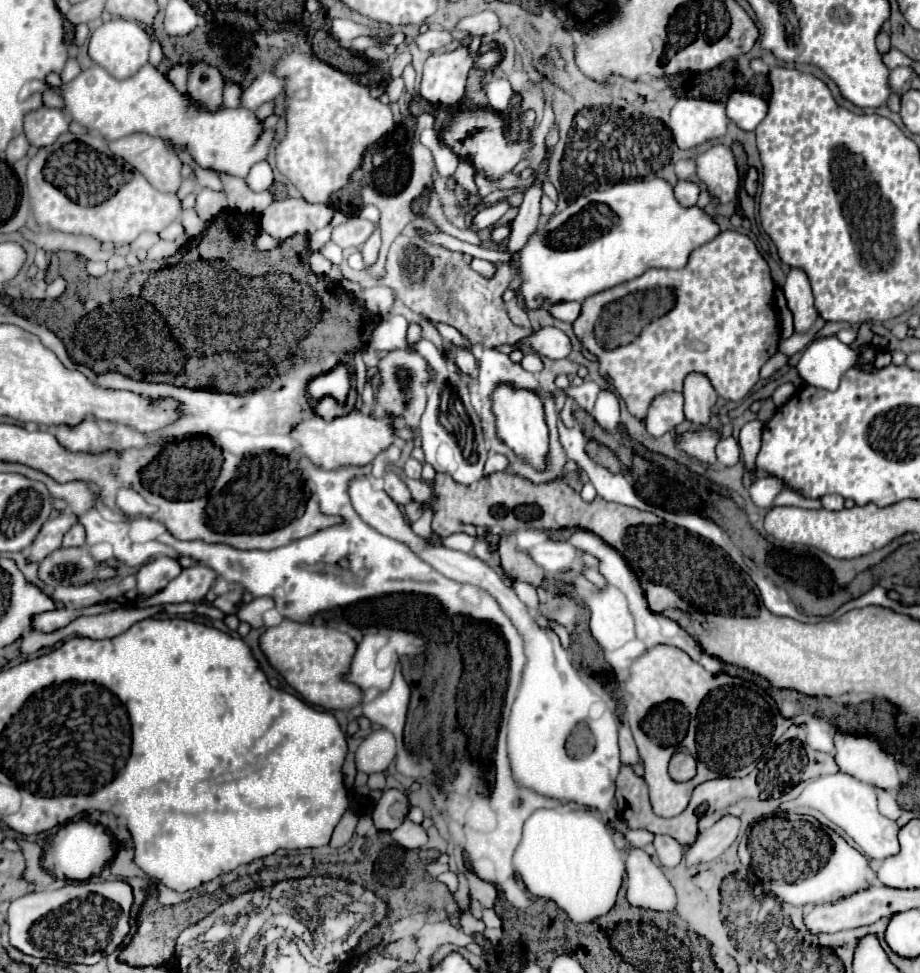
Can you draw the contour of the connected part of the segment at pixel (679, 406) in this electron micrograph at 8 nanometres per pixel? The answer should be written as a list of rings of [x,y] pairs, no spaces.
[[[664,392],[652,400],[644,418],[646,430],[652,436],[662,436],[674,430],[684,420],[684,398],[680,392]]]

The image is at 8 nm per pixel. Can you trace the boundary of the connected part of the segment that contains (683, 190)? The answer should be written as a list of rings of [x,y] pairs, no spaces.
[[[678,182],[674,188],[674,196],[684,208],[694,206],[698,200],[698,194],[700,194],[700,188],[694,182]]]

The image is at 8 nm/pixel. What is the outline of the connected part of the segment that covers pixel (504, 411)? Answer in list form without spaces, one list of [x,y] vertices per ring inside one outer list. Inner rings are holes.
[[[498,384],[496,392],[492,392],[492,414],[496,418],[496,436],[500,442],[504,442],[522,462],[530,464],[536,470],[546,468],[546,458],[550,452],[550,434],[546,426],[546,416],[544,416],[544,402],[542,398],[524,388],[514,388],[512,384]]]

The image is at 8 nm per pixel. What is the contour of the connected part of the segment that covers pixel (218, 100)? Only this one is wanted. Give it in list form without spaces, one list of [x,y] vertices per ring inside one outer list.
[[[198,62],[198,64],[190,66],[188,90],[190,90],[190,98],[194,100],[194,106],[198,110],[216,112],[222,106],[224,78],[214,66],[210,66],[206,62]]]

